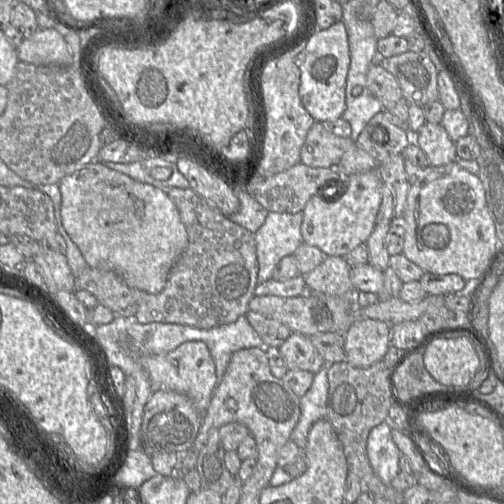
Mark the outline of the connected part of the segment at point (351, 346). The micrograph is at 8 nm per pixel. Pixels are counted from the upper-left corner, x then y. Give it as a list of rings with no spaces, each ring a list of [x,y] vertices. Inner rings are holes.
[[[357,317],[344,333],[345,361],[367,368],[383,360],[391,345],[391,327],[382,320]]]

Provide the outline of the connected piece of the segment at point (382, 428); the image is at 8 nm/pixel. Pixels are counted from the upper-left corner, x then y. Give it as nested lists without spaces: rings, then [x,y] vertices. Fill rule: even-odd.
[[[386,422],[373,427],[368,435],[366,448],[371,467],[386,485],[400,472],[400,451],[392,439],[392,429]]]

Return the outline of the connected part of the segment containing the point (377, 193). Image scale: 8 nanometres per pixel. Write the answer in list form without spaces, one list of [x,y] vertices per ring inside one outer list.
[[[377,170],[360,172],[346,178],[345,193],[335,201],[327,201],[322,195],[313,195],[306,203],[302,213],[301,234],[303,243],[315,246],[328,256],[342,256],[361,244],[366,244],[376,225],[376,218],[382,201],[382,180]]]

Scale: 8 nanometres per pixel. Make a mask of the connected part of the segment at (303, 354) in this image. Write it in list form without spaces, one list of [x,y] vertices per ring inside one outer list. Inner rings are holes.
[[[292,332],[278,348],[288,370],[317,373],[326,362],[313,346],[310,337]]]

